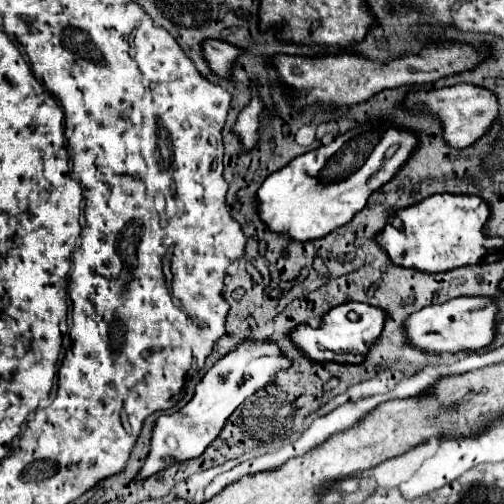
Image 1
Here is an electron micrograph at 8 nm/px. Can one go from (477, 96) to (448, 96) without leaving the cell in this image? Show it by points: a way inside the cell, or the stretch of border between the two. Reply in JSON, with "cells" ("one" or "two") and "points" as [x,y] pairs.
{"cells":"one","points":[[463,93]]}

